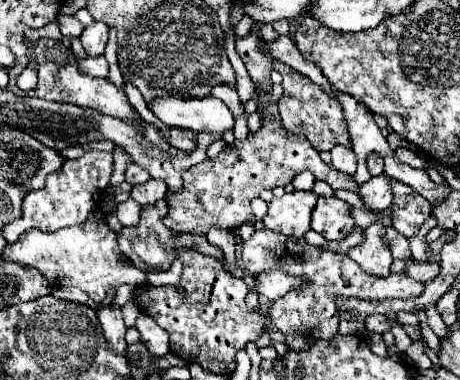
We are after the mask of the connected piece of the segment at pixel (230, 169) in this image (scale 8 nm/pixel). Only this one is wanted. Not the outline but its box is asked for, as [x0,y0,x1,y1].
[163,32,359,234]

